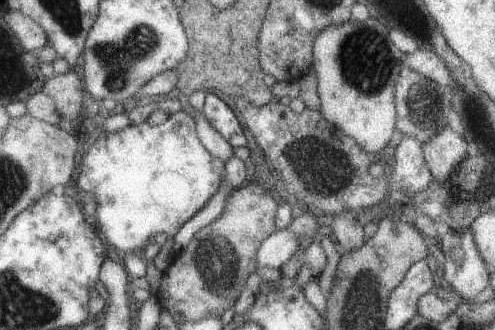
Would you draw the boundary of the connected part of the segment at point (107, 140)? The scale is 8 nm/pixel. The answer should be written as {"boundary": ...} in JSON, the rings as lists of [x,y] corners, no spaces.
{"boundary":[[[184,111],[173,113],[167,119],[167,122],[160,125],[150,125],[147,122],[143,122],[138,125],[129,125],[119,132],[103,132],[79,161],[80,173],[78,174],[76,184],[81,189],[82,194],[92,194],[98,204],[98,213],[95,218],[96,227],[105,241],[108,241],[111,245],[116,246],[120,251],[124,251],[125,253],[132,253],[133,251],[142,253],[149,246],[149,243],[152,243],[153,236],[159,234],[159,232],[165,233],[167,237],[177,236],[183,225],[189,222],[198,212],[201,212],[209,200],[212,199],[212,196],[222,187],[226,167],[226,163],[213,156],[213,153],[209,152],[209,149],[204,145],[201,137],[198,135],[196,119]]]}

